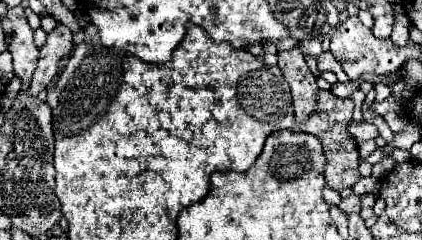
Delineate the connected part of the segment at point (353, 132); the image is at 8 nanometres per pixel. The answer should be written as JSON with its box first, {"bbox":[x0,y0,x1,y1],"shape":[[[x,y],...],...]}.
{"bbox":[350,122,378,144],"shape":[[[350,122],[350,136],[354,136],[354,140],[360,144],[364,140],[372,140],[378,136],[378,128],[374,124],[356,124],[356,122]]]}

